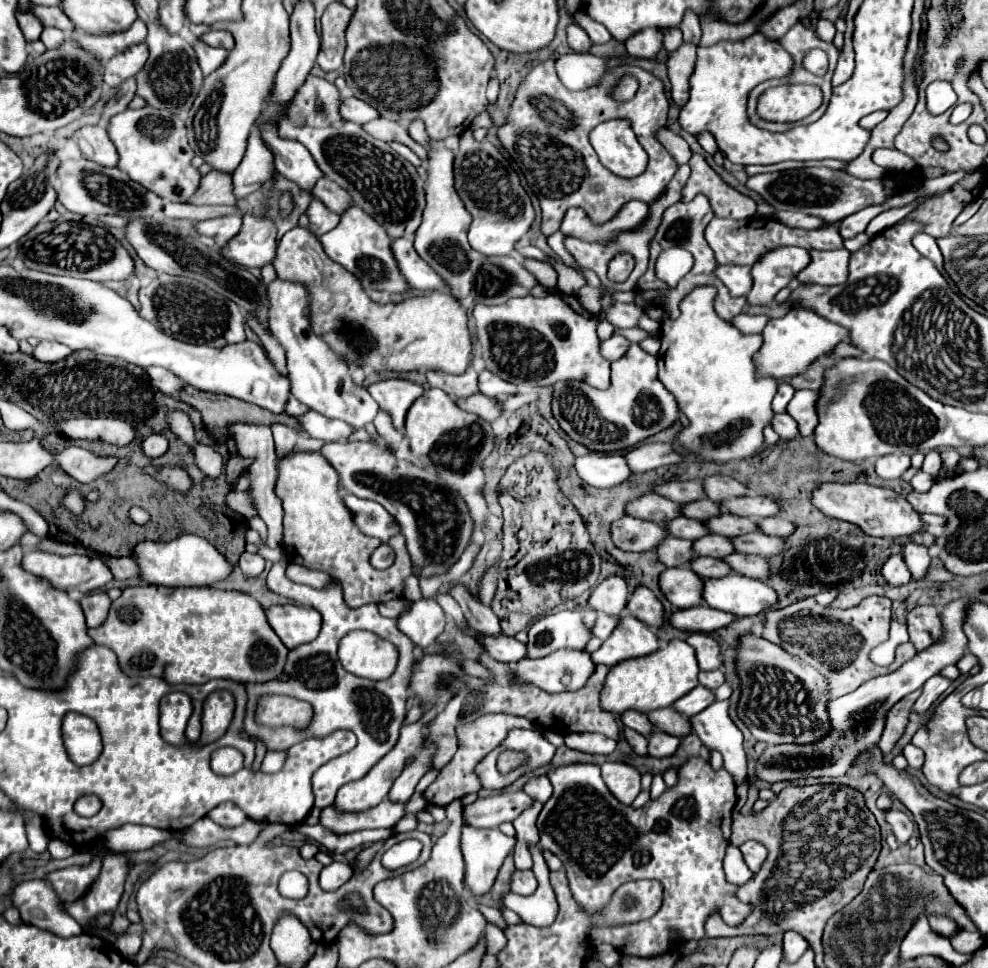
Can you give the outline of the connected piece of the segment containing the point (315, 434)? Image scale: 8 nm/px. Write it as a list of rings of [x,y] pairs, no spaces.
[[[312,410],[306,412],[304,418],[300,418],[300,424],[304,424],[306,434],[310,434],[312,438],[320,438],[324,442],[344,442],[354,432],[354,426],[342,420],[330,420]]]

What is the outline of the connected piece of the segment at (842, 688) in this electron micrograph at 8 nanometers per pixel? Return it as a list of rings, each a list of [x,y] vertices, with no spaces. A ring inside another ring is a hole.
[[[868,596],[858,606],[848,610],[834,610],[818,606],[814,598],[804,598],[792,606],[780,610],[766,612],[766,624],[762,636],[784,650],[802,656],[808,660],[818,672],[824,672],[830,682],[832,698],[844,696],[856,690],[866,680],[872,680],[882,674],[890,674],[898,670],[904,662],[916,656],[912,644],[900,644],[896,648],[896,660],[890,666],[876,666],[870,660],[872,648],[888,640],[890,620],[892,620],[892,602],[884,596]]]

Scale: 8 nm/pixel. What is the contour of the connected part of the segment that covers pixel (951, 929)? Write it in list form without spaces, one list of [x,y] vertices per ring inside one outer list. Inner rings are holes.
[[[930,916],[930,926],[932,926],[934,932],[938,932],[938,934],[942,934],[942,936],[946,936],[946,938],[950,938],[952,934],[958,932],[958,926],[956,926],[952,920],[948,920],[948,918]]]

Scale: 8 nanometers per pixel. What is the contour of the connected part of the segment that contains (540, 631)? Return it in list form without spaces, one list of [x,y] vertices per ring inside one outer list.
[[[562,610],[538,618],[528,630],[528,658],[542,658],[558,648],[586,648],[592,628],[582,622],[578,610]]]

